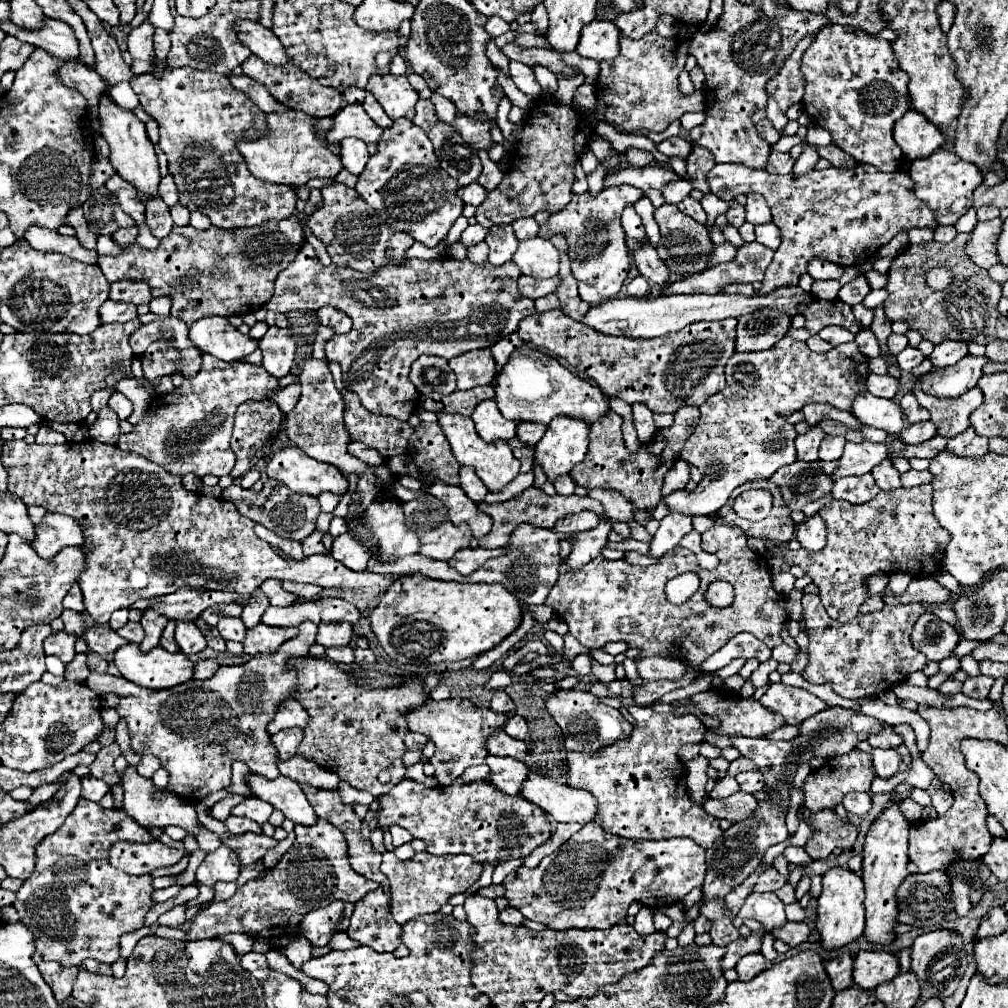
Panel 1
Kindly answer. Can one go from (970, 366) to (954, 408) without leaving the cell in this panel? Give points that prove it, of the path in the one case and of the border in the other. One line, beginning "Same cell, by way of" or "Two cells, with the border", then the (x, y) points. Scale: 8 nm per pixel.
Two cells, with the border (918, 380), (920, 381), (921, 389), (925, 393), (947, 399), (960, 397), (977, 386)

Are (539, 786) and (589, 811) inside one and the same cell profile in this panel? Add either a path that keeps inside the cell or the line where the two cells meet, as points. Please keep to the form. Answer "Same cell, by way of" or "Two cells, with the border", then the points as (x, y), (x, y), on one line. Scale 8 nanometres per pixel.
Same cell, by way of (564, 803)

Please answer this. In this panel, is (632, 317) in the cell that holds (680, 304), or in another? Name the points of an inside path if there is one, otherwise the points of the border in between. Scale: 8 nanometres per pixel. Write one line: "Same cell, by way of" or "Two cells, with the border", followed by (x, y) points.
Same cell, by way of (660, 319)

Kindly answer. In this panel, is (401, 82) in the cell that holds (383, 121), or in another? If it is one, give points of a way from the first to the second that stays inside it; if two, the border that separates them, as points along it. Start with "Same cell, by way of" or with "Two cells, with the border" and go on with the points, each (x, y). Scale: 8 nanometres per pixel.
Two cells, with the border (366, 92), (371, 93), (375, 97), (383, 111), (394, 122)

